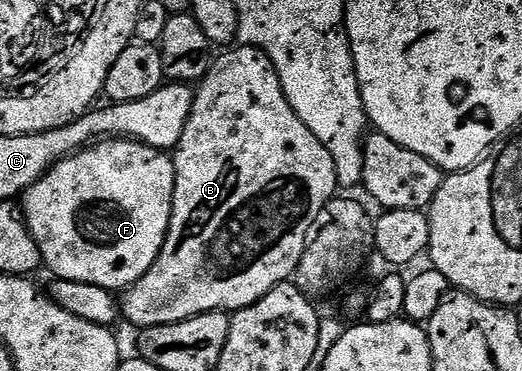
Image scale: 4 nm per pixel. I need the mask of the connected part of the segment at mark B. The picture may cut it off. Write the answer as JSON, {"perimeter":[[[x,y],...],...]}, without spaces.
{"perimeter":[[[232,46],[224,50],[223,55],[214,60],[201,82],[194,88],[195,100],[193,109],[189,113],[189,121],[185,121],[185,133],[181,141],[173,148],[173,162],[175,165],[175,192],[171,202],[171,220],[165,237],[165,245],[153,261],[149,273],[141,277],[132,287],[126,288],[121,295],[121,315],[124,320],[135,326],[135,329],[169,325],[177,321],[192,319],[210,311],[234,313],[261,301],[261,297],[269,294],[274,287],[288,282],[294,276],[297,265],[307,248],[309,229],[313,229],[313,221],[317,221],[317,213],[325,209],[329,200],[336,198],[339,182],[337,173],[333,169],[333,157],[329,157],[329,149],[305,129],[301,117],[293,113],[285,93],[281,89],[281,81],[277,77],[277,69],[273,61],[261,49],[256,47]]]}

